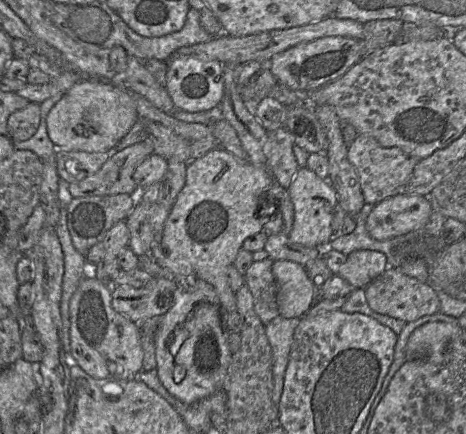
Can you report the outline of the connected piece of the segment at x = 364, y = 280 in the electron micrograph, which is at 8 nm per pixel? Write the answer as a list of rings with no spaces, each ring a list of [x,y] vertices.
[[[356,250],[347,255],[338,275],[356,289],[366,288],[388,267],[385,254],[372,250]]]

